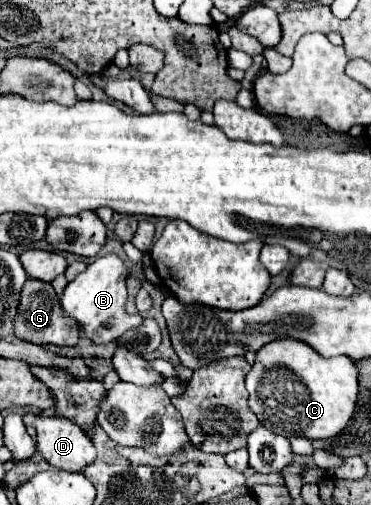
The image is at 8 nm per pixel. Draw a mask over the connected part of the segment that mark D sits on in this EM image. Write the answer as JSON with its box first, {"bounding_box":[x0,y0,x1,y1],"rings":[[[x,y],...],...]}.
{"bounding_box":[24,411,96,473],"rings":[[[30,411],[24,417],[26,425],[36,425],[36,445],[40,455],[56,469],[62,471],[70,471],[70,473],[82,473],[86,469],[86,465],[90,465],[96,457],[96,449],[90,441],[90,437],[72,421],[66,421],[62,417],[38,417],[34,411]]]}

